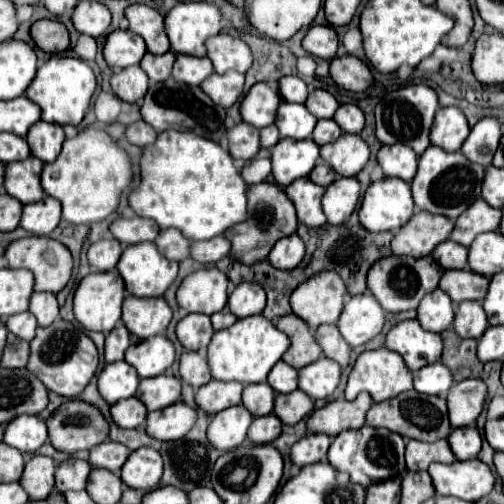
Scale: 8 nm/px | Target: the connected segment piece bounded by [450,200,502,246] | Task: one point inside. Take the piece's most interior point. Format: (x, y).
(480, 217)

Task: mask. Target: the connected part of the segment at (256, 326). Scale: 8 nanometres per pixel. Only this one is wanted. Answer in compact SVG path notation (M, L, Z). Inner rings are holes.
M264 314L240 318L228 330L218 330L212 336L212 342L208 346L208 364L210 364L212 378L224 382L236 380L242 384L266 382L268 372L282 358L288 346L290 346L288 336L282 330L278 330Z

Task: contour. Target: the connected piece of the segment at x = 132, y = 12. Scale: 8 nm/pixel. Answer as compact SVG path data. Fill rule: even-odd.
M132 4L126 8L126 18L130 22L130 30L140 34L152 54L164 54L170 50L170 40L164 30L164 16L144 4Z

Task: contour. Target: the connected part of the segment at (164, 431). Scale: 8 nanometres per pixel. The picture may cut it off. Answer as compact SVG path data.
M176 402L164 410L148 412L146 432L156 440L166 440L166 442L180 440L184 438L184 434L188 434L188 430L192 430L196 418L198 418L196 408L184 402Z

